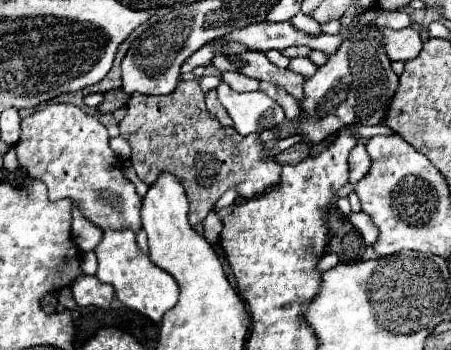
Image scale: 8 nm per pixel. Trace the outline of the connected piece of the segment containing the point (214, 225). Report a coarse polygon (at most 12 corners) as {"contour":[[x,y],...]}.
{"contour":[[214,211],[204,219],[204,237],[218,243],[222,221]]}

